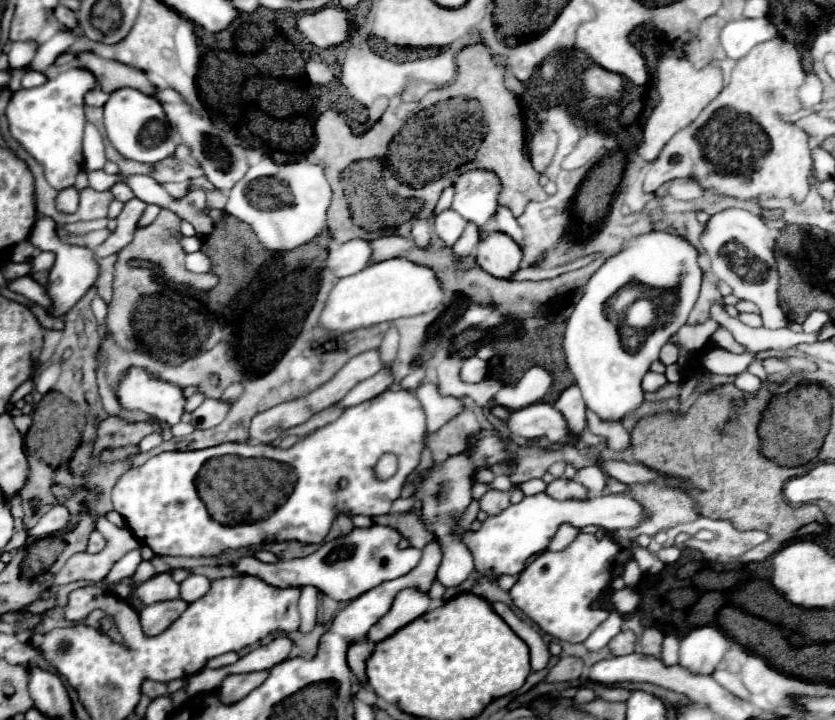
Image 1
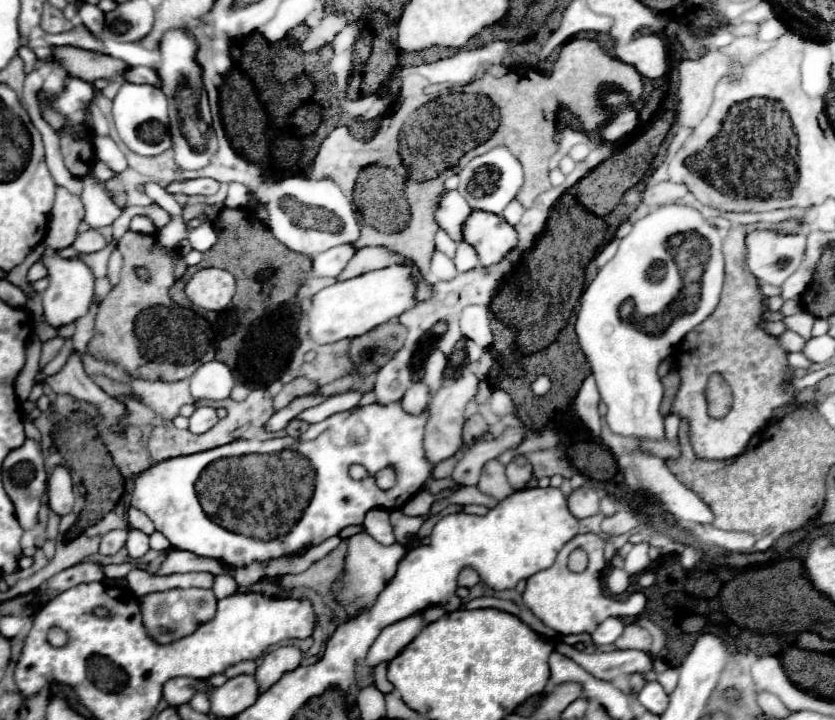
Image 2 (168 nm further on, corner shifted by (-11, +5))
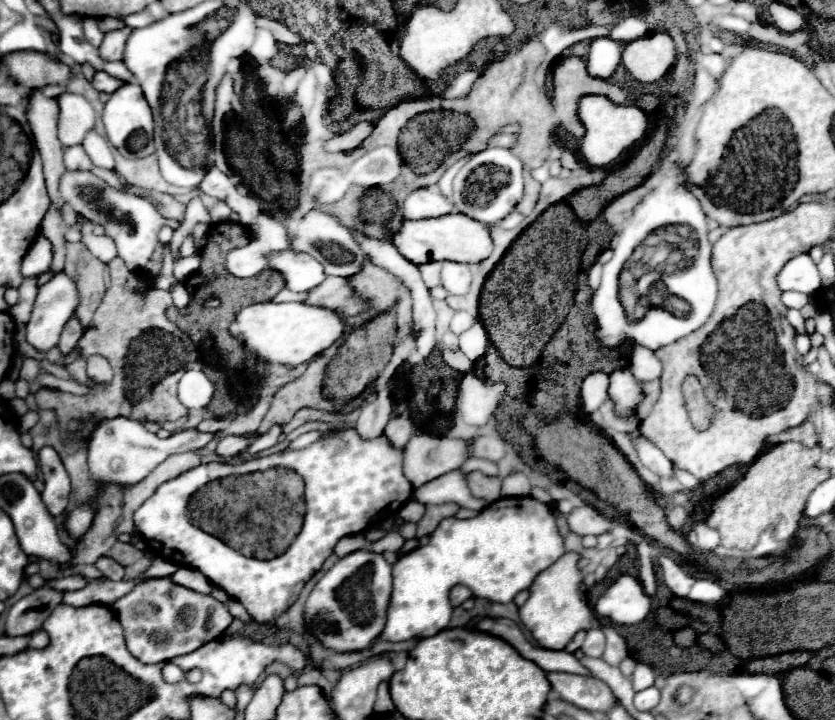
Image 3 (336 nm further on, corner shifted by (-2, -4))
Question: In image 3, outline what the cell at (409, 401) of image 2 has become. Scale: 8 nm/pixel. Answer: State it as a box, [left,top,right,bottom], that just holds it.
[384,416,414,450]

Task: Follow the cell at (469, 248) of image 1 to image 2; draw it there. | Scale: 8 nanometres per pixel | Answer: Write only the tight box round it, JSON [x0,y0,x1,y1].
[455,241,479,271]

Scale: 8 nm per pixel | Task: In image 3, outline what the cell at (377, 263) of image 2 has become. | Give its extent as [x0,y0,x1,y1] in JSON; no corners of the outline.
[306,276,364,316]

